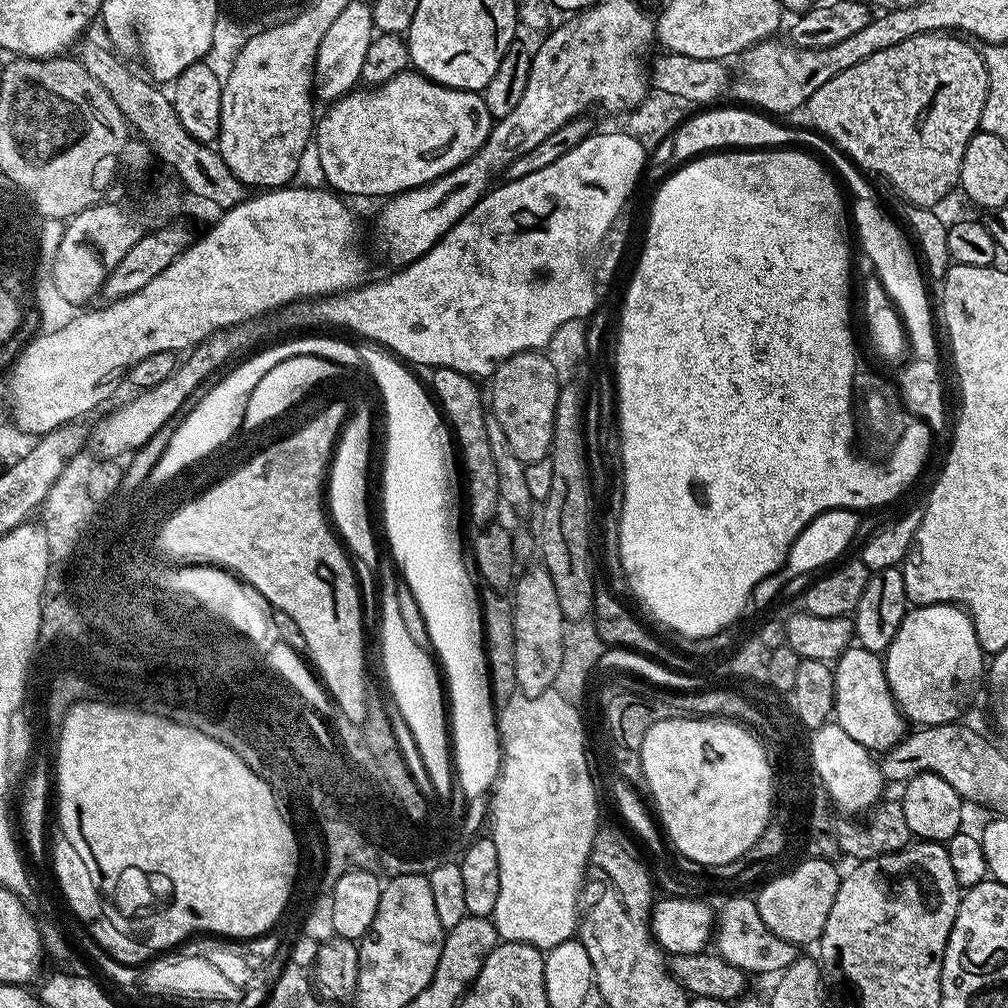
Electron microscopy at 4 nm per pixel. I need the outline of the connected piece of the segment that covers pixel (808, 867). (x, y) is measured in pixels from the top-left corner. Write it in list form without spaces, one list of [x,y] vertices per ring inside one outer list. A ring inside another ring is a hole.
[[[802,860],[797,868],[774,877],[754,896],[760,919],[769,930],[778,938],[799,946],[815,945],[819,941],[826,926],[826,918],[830,918],[830,906],[834,906],[842,879],[842,872],[836,869],[837,865],[831,860]]]

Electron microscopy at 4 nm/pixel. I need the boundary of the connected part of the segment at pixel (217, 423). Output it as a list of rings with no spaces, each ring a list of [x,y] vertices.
[[[325,335],[312,336],[309,340],[292,340],[289,344],[276,344],[273,348],[250,357],[245,364],[238,365],[233,372],[225,371],[223,373],[225,376],[216,385],[213,383],[208,393],[198,402],[198,406],[194,406],[194,410],[190,410],[190,414],[184,417],[182,426],[174,430],[174,438],[170,438],[170,446],[166,446],[166,454],[162,454],[162,458],[158,458],[158,466],[154,466],[155,477],[167,477],[169,473],[174,473],[177,468],[181,468],[181,465],[208,456],[214,449],[222,447],[240,429],[240,423],[246,414],[246,406],[250,402],[250,394],[254,386],[258,386],[260,379],[267,374],[269,368],[291,356],[326,354],[328,341],[329,337]]]

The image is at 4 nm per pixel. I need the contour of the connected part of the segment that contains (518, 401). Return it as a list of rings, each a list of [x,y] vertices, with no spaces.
[[[540,350],[519,352],[517,356],[503,360],[492,373],[490,383],[490,412],[502,426],[514,454],[525,466],[549,459],[552,435],[556,433],[556,403],[560,401],[562,385],[545,353]]]

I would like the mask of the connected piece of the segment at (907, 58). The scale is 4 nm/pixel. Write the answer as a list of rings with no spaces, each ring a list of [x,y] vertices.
[[[924,32],[914,38],[906,38],[906,42],[898,42],[898,46],[890,46],[890,50],[878,50],[878,54],[870,54],[863,62],[858,62],[858,66],[850,66],[850,70],[842,70],[835,78],[830,78],[830,82],[825,82],[823,86],[814,90],[814,94],[808,99],[806,113],[812,119],[812,124],[821,137],[833,140],[846,155],[849,156],[853,165],[865,168],[868,172],[877,172],[880,176],[885,176],[902,195],[908,199],[909,205],[917,208],[935,209],[936,203],[947,194],[953,187],[960,183],[960,171],[962,170],[962,154],[966,154],[966,146],[970,142],[972,135],[980,128],[982,118],[982,106],[986,106],[986,90],[988,89],[988,71],[984,65],[984,57],[979,51],[975,52],[971,48],[973,45],[967,39],[956,34],[941,34],[938,32]]]

